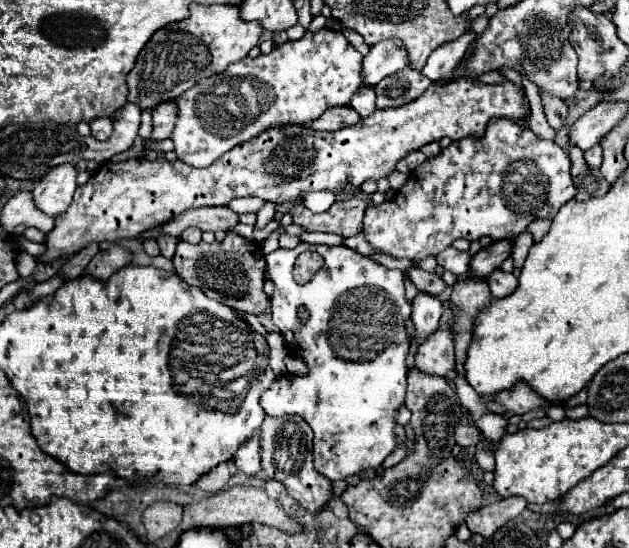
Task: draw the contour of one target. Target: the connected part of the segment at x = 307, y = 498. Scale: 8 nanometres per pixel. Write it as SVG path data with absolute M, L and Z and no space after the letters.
M265 416L261 424L261 468L265 474L277 482L281 482L289 496L293 496L305 510L309 512L319 512L327 504L327 500L333 496L331 492L331 482L321 476L313 468L313 432L309 424L301 416L281 416L281 418L271 418Z

